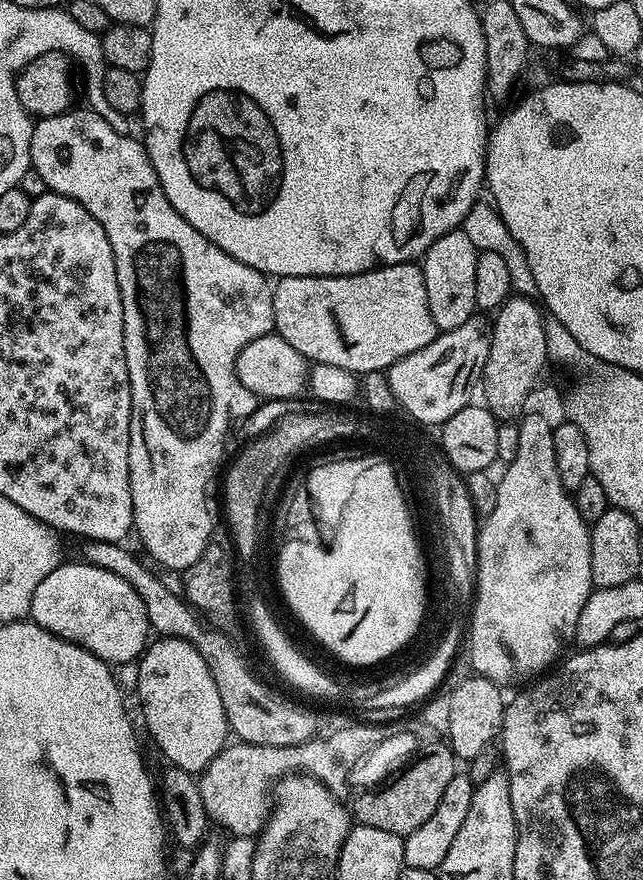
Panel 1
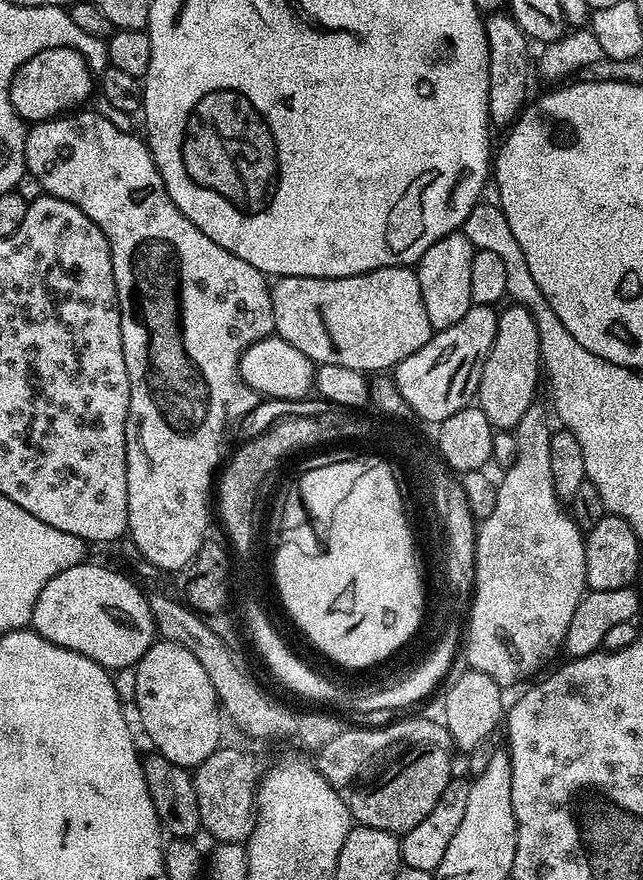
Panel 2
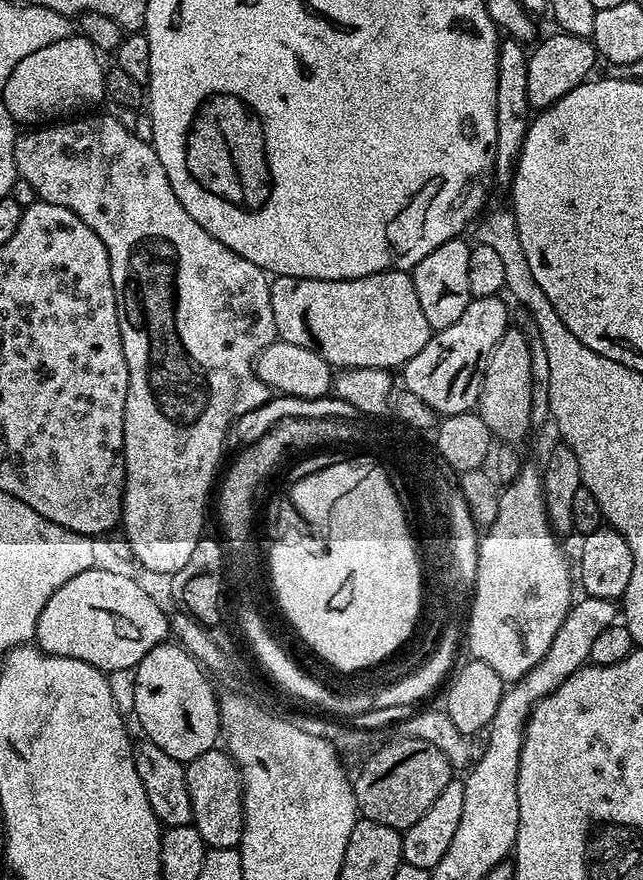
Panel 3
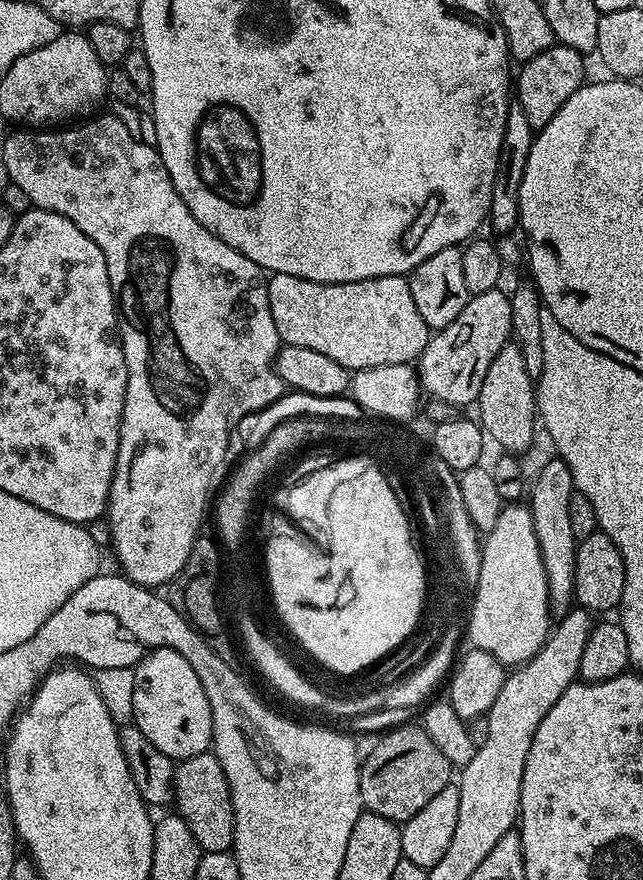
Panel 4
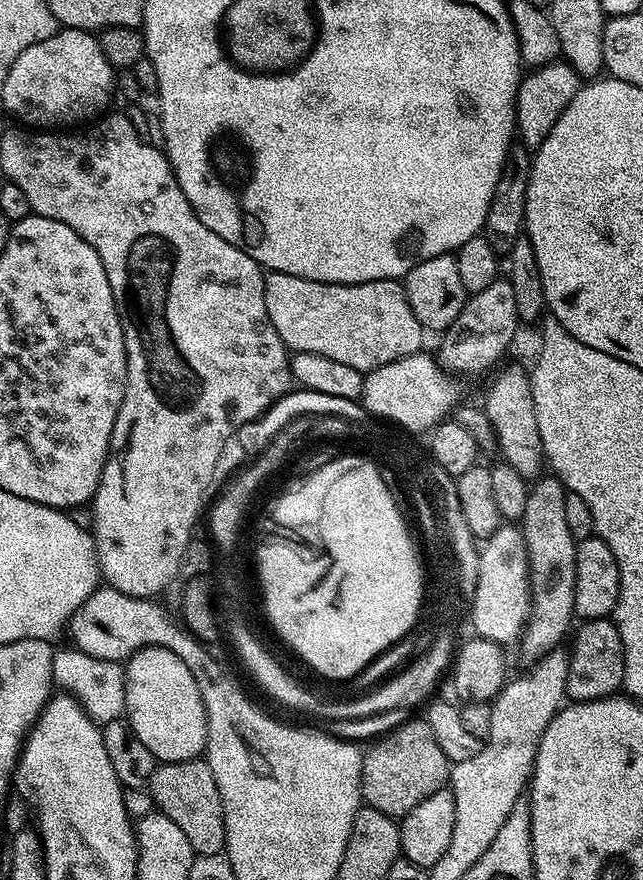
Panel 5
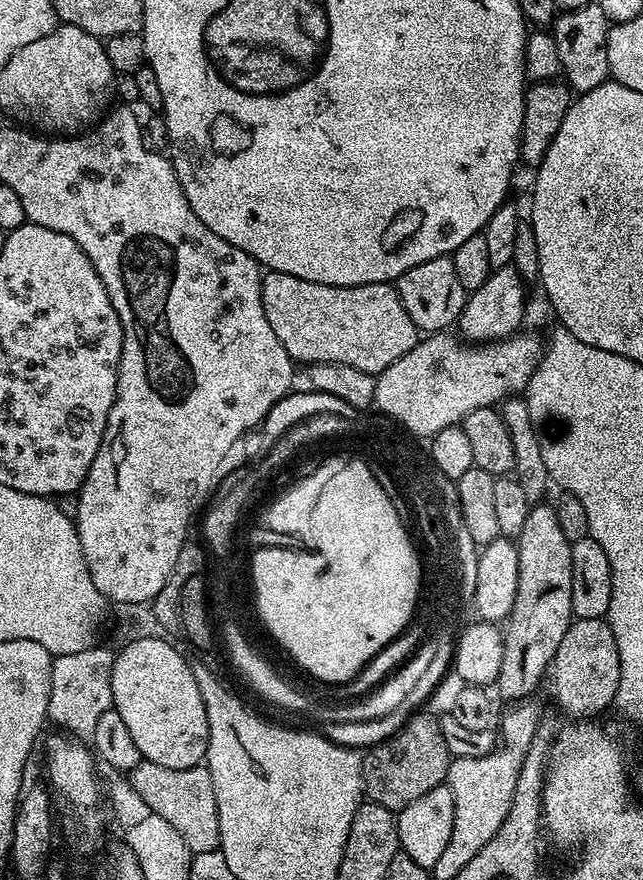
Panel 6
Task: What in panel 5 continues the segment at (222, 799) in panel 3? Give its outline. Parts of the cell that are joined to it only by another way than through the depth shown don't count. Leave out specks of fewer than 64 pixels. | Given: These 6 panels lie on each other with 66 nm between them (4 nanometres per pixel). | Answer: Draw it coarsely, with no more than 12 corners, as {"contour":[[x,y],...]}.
{"contour":[[207,759],[157,763],[155,807],[196,856],[224,852],[218,782]]}

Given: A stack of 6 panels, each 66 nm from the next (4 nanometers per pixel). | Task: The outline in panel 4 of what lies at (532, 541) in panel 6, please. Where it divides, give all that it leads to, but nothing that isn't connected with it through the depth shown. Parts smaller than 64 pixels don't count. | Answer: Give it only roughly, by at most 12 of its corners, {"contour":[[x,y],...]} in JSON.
{"contour":[[570,466],[531,477],[534,522],[553,617],[573,607],[576,545]]}

